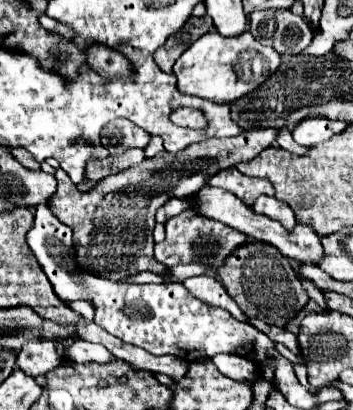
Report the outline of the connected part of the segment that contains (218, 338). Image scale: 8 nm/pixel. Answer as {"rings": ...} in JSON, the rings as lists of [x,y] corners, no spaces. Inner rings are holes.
{"rings":[[[41,203],[41,207],[35,209],[35,225],[27,235],[27,245],[31,247],[33,255],[37,257],[45,275],[49,277],[55,295],[63,303],[69,305],[71,301],[79,299],[93,303],[93,321],[99,327],[103,327],[105,331],[109,331],[125,343],[149,351],[151,355],[175,355],[183,361],[197,361],[203,357],[211,359],[217,353],[247,351],[247,347],[251,347],[251,351],[277,353],[273,345],[267,345],[267,341],[271,341],[267,335],[243,321],[233,319],[229,311],[199,301],[183,287],[183,283],[139,285],[129,281],[111,281],[81,271],[81,267],[75,261],[71,229],[57,221],[49,205],[45,203]]]}

